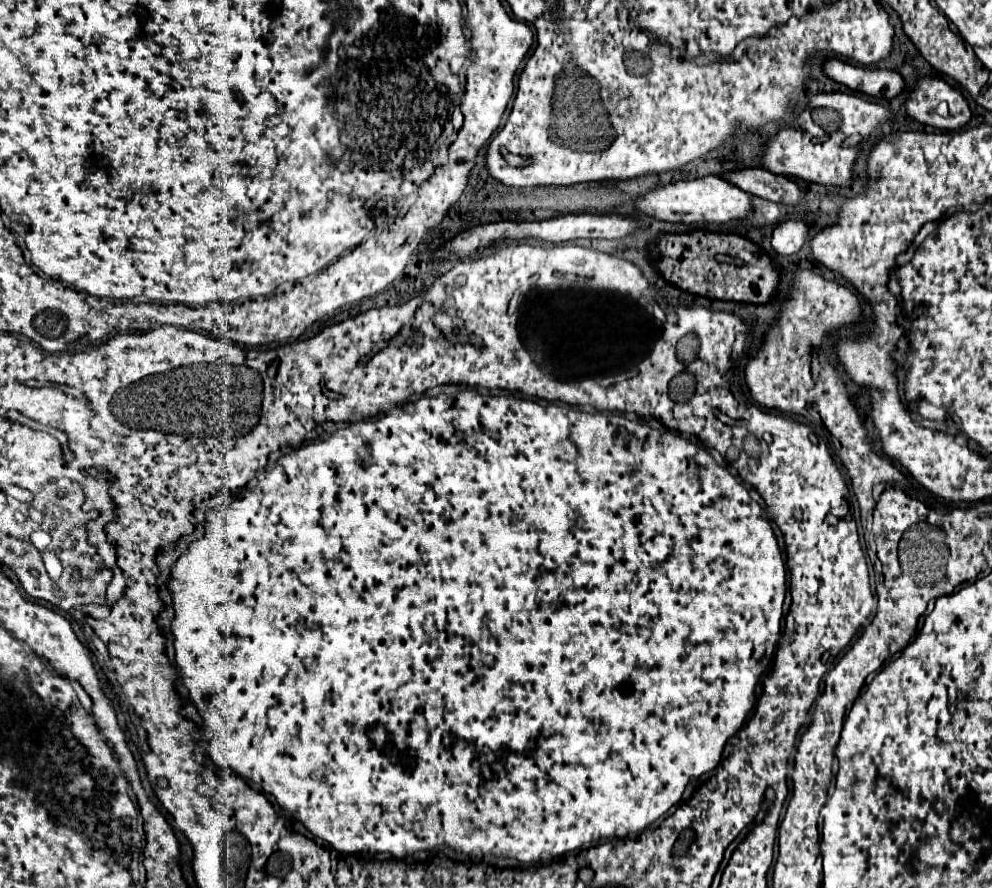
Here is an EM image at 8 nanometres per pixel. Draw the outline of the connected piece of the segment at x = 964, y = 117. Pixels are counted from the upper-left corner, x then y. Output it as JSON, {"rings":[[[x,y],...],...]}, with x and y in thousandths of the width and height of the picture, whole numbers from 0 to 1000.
{"rings":[[[928,89],[914,111],[914,127],[939,143],[967,148],[979,134],[971,105],[951,89]]]}

